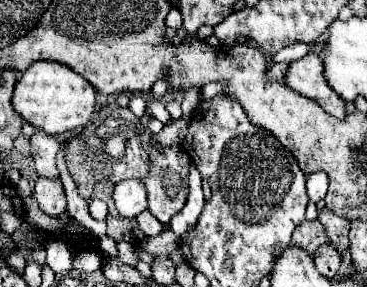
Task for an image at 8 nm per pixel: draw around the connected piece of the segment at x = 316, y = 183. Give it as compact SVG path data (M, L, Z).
M316 171L316 173L308 175L306 189L308 189L308 197L312 203L318 203L320 199L324 199L326 189L328 189L328 179L324 177L324 171Z

